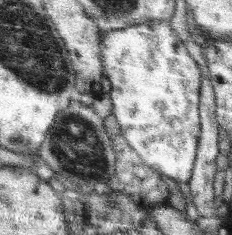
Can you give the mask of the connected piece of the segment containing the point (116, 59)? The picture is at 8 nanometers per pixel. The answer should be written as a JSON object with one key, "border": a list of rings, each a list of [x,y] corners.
{"border":[[[170,21],[142,23],[106,32],[101,59],[106,59],[113,91],[112,116],[116,117],[123,136],[146,166],[187,183],[197,162],[198,93],[200,69],[188,55],[184,43],[172,33]]]}

